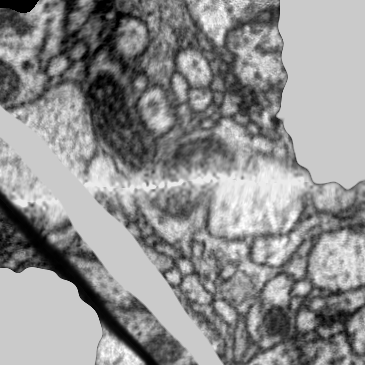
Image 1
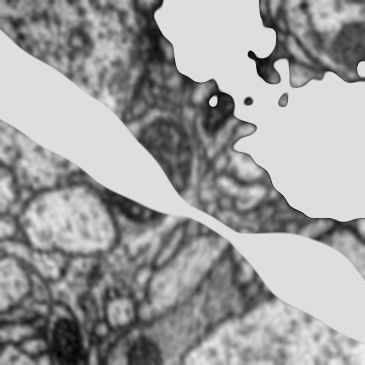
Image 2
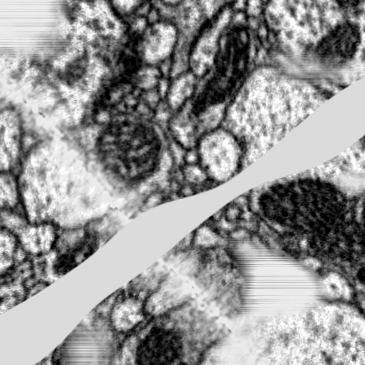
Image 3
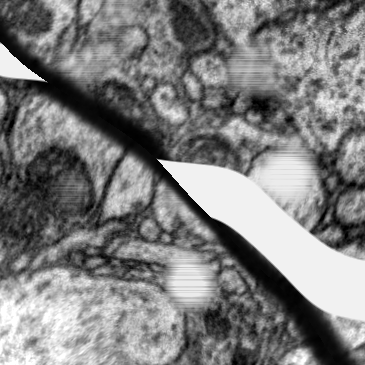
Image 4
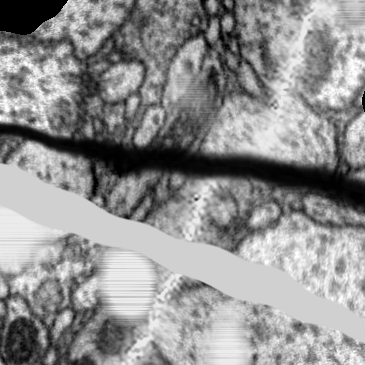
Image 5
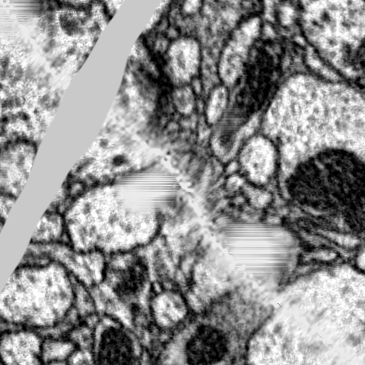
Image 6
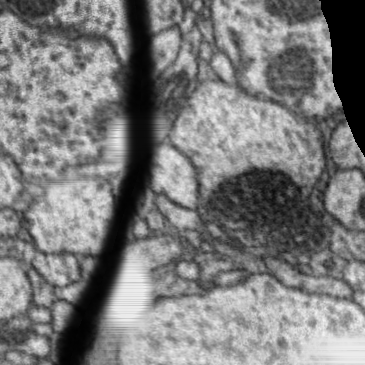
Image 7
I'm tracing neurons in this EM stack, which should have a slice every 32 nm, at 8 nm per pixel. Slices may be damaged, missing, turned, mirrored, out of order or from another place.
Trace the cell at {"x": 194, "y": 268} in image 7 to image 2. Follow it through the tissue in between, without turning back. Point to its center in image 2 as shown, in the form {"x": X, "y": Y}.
{"x": 246, "y": 272}

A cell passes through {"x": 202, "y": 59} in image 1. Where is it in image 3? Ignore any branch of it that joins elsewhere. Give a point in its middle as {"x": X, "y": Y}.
{"x": 155, "y": 46}

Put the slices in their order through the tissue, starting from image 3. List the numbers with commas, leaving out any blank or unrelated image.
3, 6, 2, 5, 7, 1, 4

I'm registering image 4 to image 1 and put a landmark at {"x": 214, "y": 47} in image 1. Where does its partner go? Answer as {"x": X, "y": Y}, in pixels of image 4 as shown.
{"x": 234, "y": 45}

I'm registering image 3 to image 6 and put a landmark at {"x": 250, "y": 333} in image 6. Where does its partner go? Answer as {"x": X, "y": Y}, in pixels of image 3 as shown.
{"x": 206, "y": 342}

